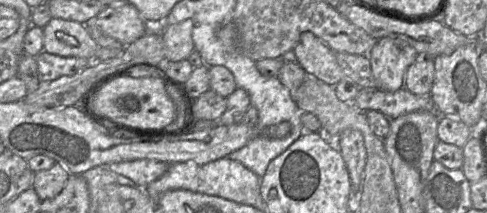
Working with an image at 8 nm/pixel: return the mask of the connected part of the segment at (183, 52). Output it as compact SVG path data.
M187 19L168 26L162 34L165 59L171 62L186 60L195 50L192 39L193 22Z

